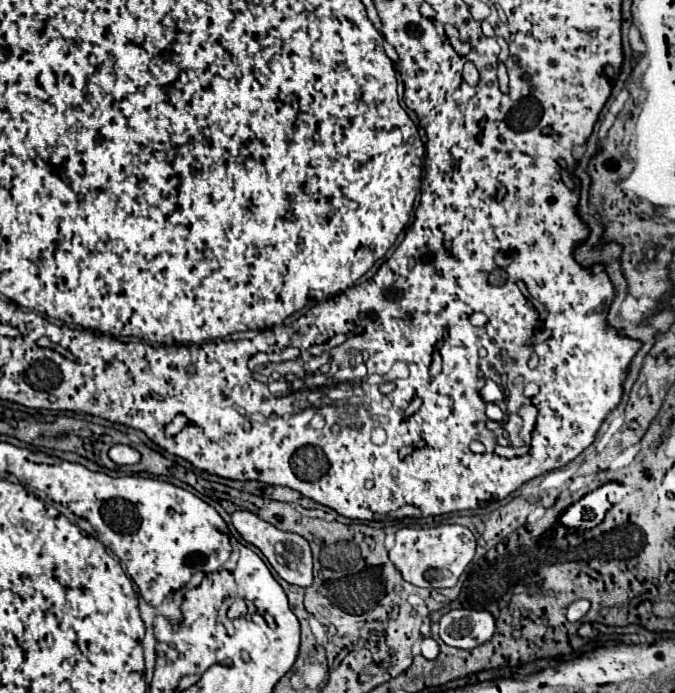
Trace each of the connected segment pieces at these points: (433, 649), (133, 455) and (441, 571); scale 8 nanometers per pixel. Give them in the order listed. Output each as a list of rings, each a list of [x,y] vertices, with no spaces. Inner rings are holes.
[[[424,638],[422,640],[422,656],[428,660],[436,660],[438,656],[438,642],[432,638]]]
[[[114,444],[110,448],[110,460],[116,464],[138,464],[140,452],[130,446],[124,446],[124,444]]]
[[[442,524],[434,528],[402,528],[396,532],[396,544],[388,558],[402,578],[422,588],[450,588],[458,582],[466,564],[474,558],[476,540],[466,526]]]

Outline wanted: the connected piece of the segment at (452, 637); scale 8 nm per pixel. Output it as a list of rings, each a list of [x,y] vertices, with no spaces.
[[[456,608],[440,618],[440,638],[454,648],[472,650],[486,644],[496,632],[496,620],[488,610]]]

